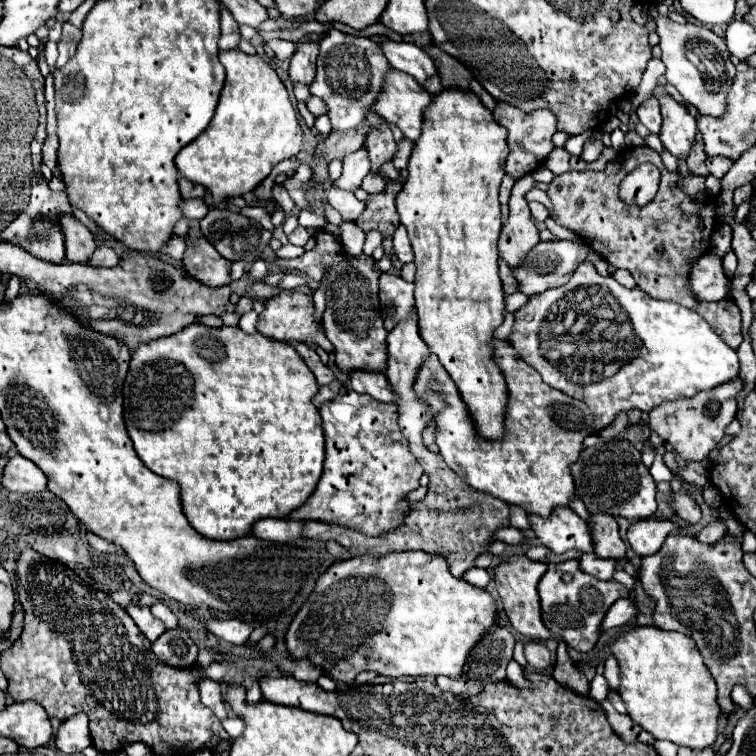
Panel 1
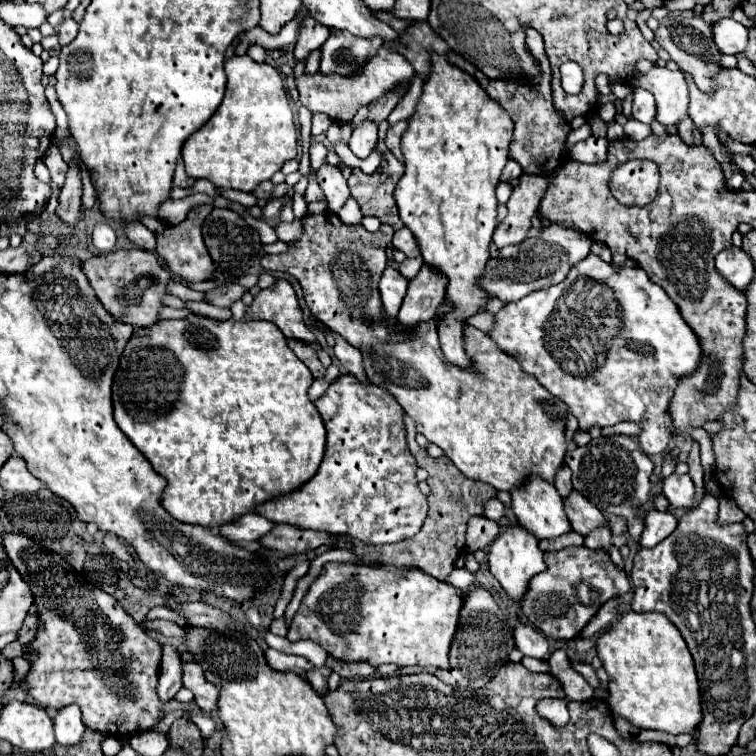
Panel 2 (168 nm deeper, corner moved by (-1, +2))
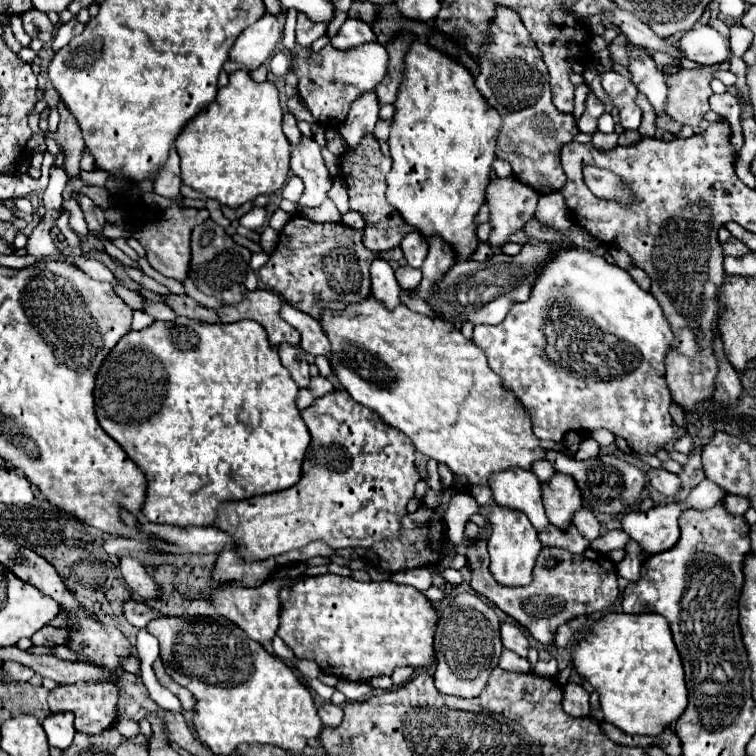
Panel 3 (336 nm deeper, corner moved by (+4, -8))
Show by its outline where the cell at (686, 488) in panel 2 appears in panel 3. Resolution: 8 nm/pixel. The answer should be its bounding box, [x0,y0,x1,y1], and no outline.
[649,468,681,498]

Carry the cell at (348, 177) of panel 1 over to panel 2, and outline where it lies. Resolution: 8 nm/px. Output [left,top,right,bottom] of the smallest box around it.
[350,122,378,158]

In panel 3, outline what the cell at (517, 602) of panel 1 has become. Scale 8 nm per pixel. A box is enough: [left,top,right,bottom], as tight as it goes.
[487,506,541,586]

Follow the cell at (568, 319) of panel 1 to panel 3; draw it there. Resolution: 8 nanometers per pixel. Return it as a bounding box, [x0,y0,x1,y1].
[473,250,675,456]

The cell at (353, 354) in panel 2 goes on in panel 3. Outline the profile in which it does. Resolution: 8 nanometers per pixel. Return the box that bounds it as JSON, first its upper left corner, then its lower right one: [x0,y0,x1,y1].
[281,304,331,362]

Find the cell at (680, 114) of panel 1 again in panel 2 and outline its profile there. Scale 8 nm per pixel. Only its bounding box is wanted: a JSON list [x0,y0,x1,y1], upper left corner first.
[630,66,688,126]

